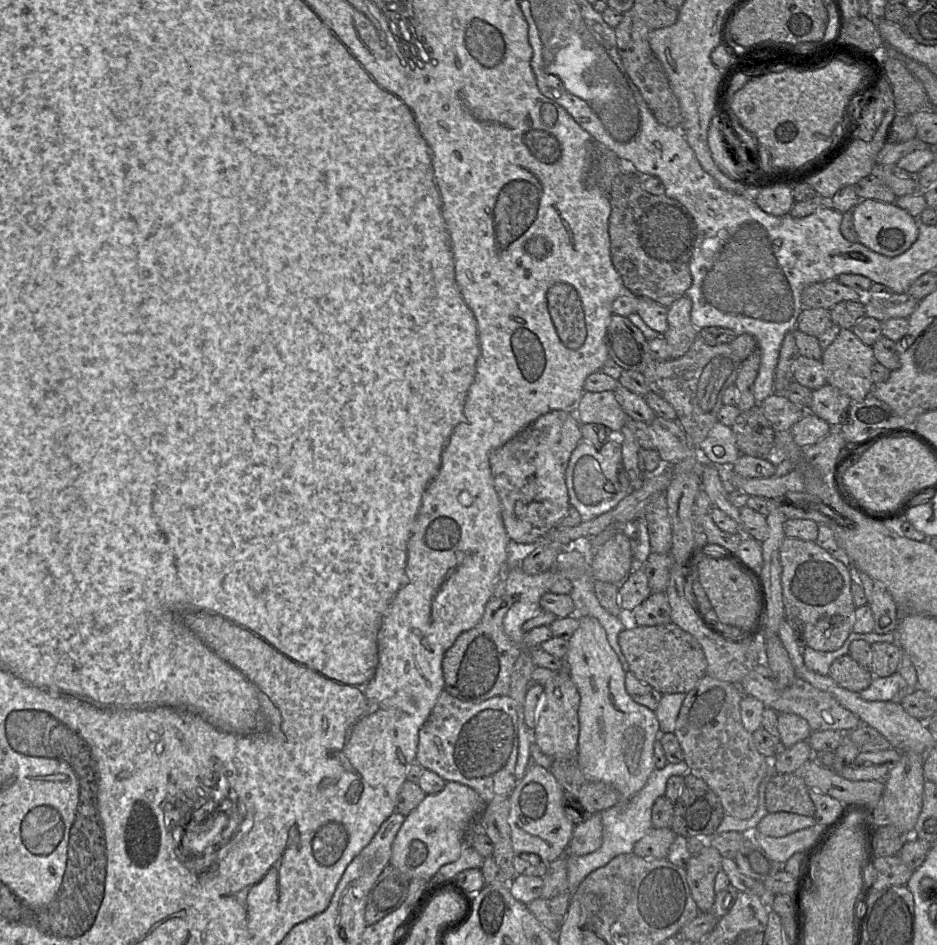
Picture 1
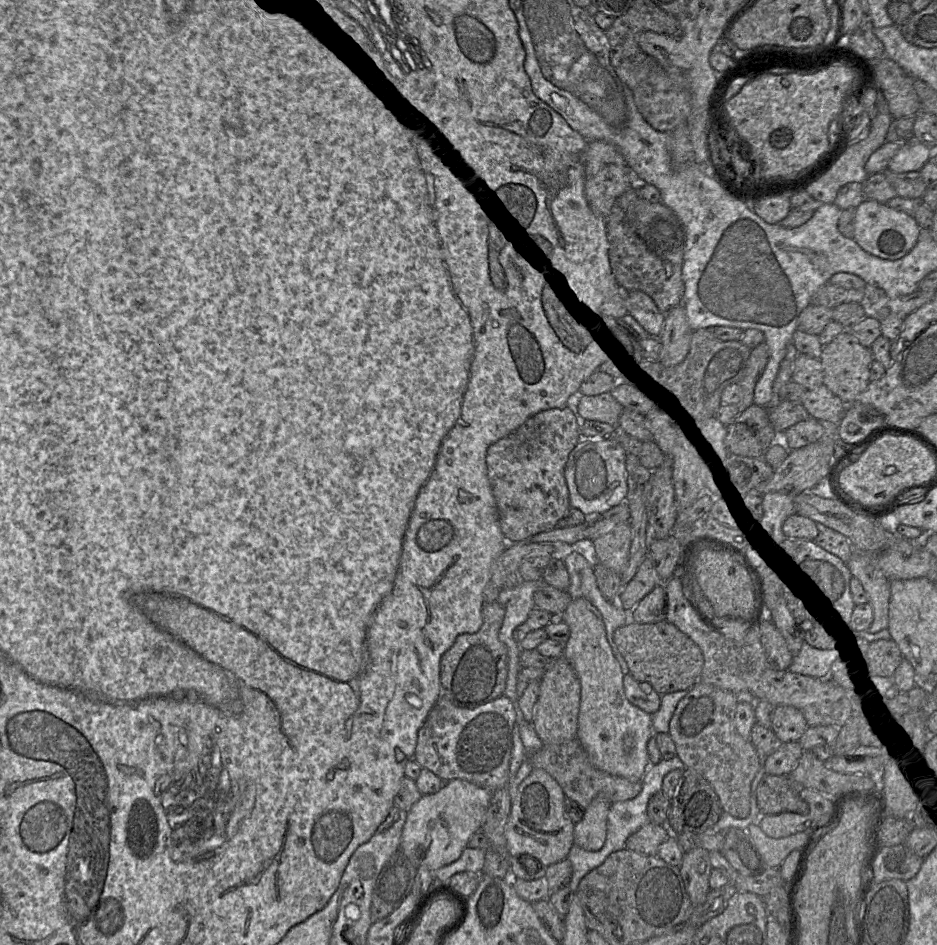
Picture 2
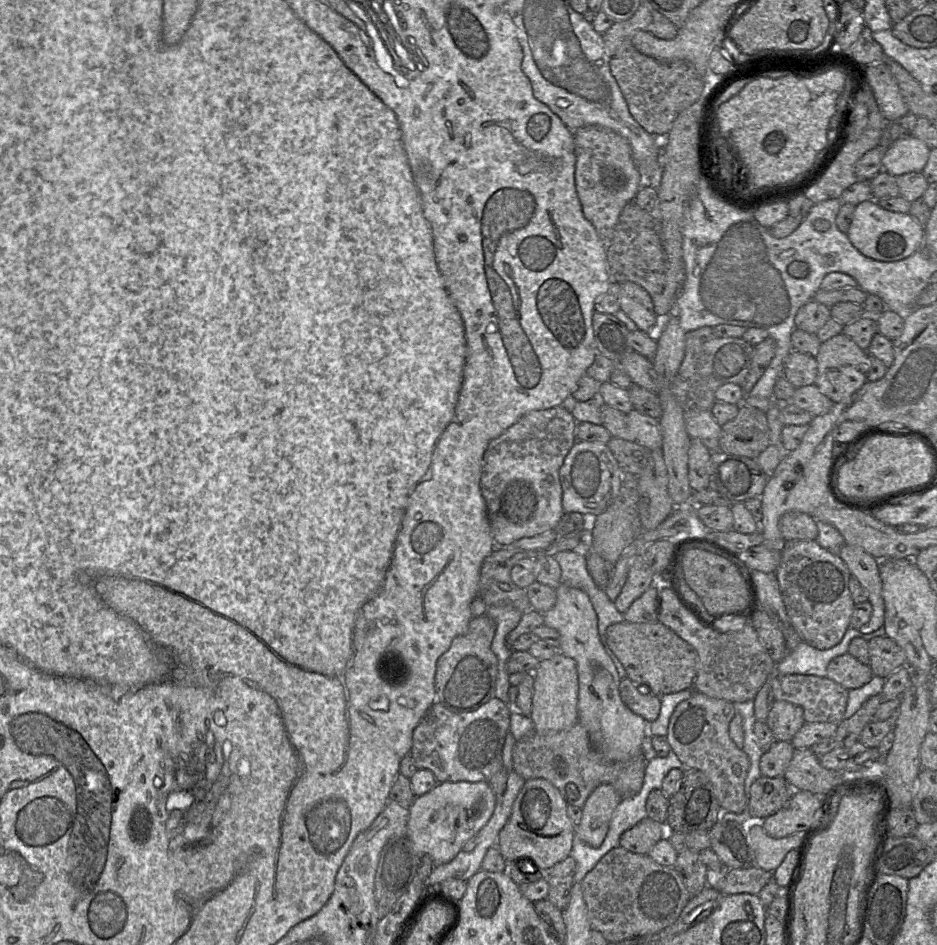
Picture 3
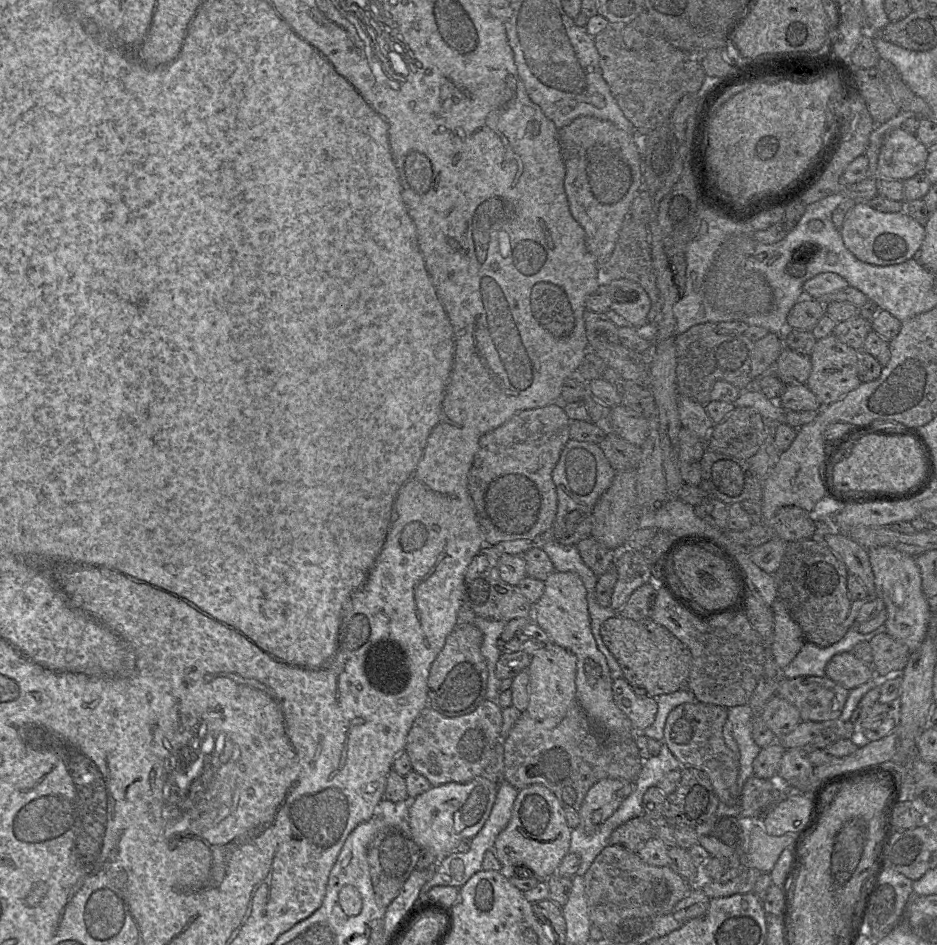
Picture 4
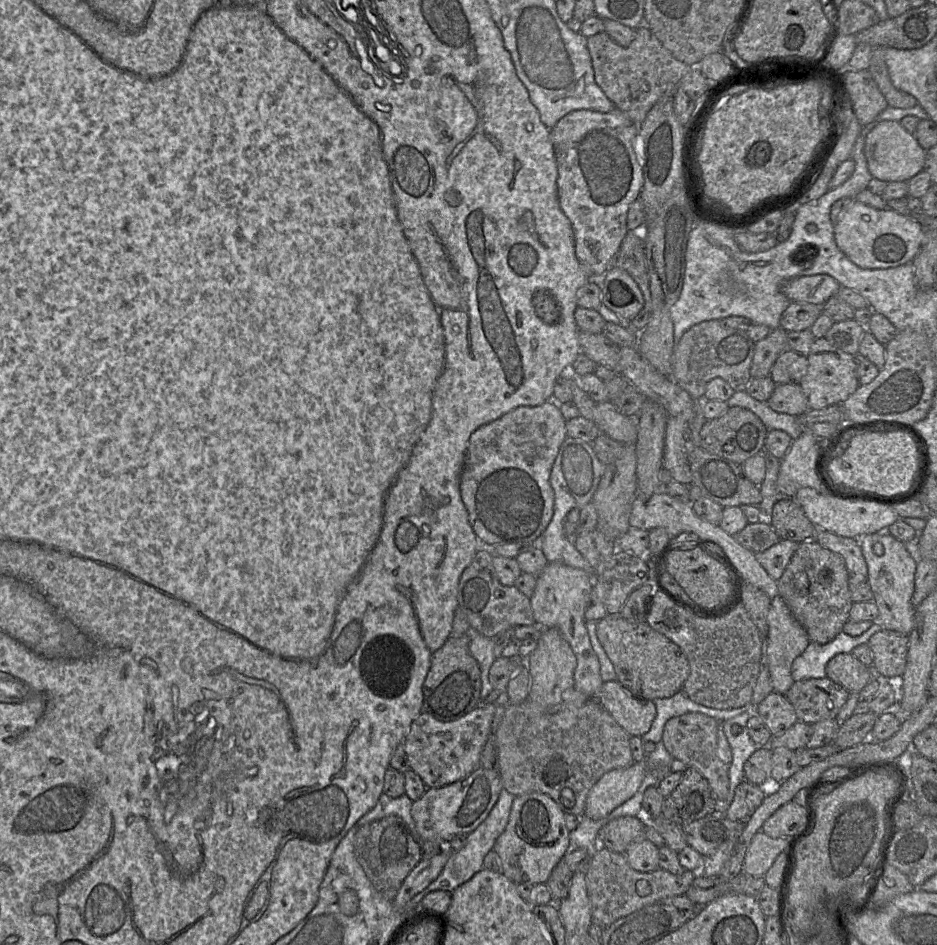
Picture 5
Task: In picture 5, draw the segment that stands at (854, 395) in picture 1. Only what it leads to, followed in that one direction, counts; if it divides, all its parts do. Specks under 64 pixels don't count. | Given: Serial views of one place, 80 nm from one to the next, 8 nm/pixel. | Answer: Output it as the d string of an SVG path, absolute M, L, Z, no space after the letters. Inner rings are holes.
M825 337L814 340L807 361L807 371L799 385L807 396L809 409L822 409L833 404L841 404L860 386L853 355L837 349Z

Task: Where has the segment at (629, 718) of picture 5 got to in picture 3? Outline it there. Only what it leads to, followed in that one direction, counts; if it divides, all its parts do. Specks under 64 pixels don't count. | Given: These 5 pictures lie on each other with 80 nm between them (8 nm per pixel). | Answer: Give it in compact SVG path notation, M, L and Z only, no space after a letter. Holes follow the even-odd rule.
M628 677L621 679L619 693L623 703L647 723L652 723L658 718L661 708L660 697L653 693L639 693L637 685Z

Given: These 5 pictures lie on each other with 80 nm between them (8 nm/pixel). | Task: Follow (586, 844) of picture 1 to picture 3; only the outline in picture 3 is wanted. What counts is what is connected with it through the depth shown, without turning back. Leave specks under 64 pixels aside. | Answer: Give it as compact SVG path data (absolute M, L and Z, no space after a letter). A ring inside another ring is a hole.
M609 784L598 786L582 807L582 819L576 827L577 836L591 847L599 847L608 832L612 814L622 797Z

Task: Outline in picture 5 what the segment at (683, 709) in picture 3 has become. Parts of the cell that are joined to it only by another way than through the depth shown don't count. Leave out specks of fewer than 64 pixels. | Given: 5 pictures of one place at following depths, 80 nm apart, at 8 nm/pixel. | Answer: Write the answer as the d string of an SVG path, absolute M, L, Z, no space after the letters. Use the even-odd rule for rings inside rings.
M687 713L669 719L664 726L662 742L677 763L698 770L707 780L718 800L725 799L729 792L729 768L717 755L717 733L720 722L701 714Z

